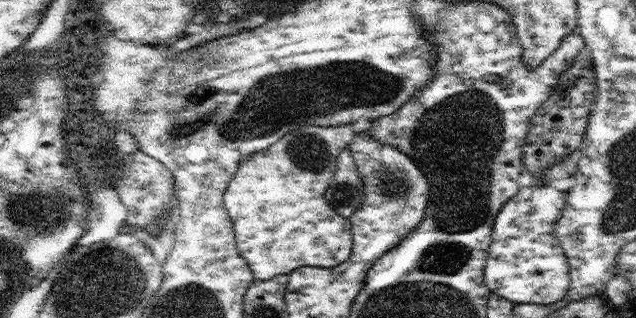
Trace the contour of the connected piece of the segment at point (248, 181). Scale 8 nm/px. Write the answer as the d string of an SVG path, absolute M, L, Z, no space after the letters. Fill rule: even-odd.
M351 124L297 128L237 168L223 204L233 222L237 252L245 258L253 280L267 282L297 268L333 268L349 258L351 222L329 206L325 190L335 178L337 156L355 140L351 128Z

